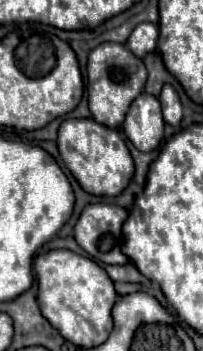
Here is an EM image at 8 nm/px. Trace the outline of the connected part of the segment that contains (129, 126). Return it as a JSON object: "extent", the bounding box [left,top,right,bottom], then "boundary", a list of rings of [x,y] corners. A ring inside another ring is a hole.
{"extent":[123,93,165,151],"boundary":[[[149,93],[137,95],[123,121],[125,135],[133,141],[133,145],[139,151],[155,149],[163,137],[163,127],[165,121],[161,115],[159,99]]]}

